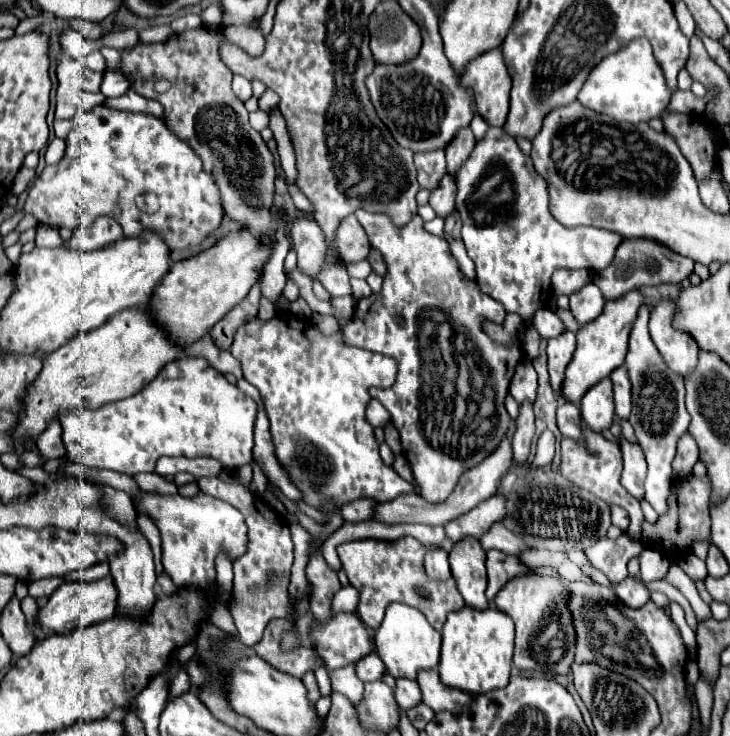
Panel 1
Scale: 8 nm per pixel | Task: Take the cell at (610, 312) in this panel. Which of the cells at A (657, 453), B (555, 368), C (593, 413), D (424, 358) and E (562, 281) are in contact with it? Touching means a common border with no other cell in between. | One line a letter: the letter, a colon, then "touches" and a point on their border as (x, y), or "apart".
A: touches (630, 330)
B: touches (566, 366)
C: touches (592, 386)
D: apart
E: apart

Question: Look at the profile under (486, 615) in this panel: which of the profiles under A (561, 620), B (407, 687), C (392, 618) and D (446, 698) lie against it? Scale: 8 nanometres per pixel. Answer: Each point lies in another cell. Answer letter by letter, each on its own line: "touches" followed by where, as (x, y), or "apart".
A: touches (514, 641)
B: apart
C: touches (440, 649)
D: touches (451, 685)

